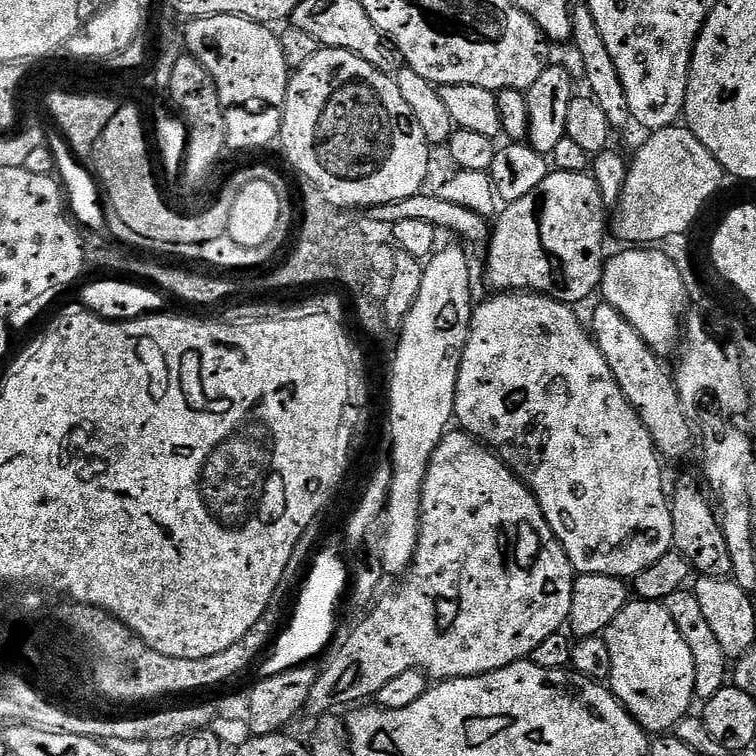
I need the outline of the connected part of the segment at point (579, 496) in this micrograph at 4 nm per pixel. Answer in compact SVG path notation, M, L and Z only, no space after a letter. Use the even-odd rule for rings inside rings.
M500 290L489 300L484 300L475 305L472 310L472 321L468 323L468 336L464 340L464 346L460 354L460 369L456 375L456 397L454 398L454 420L463 431L469 436L480 441L481 444L487 446L491 451L500 457L503 464L507 464L521 480L528 486L529 492L536 497L536 501L540 504L542 514L546 518L546 522L550 526L550 530L556 535L556 539L560 541L561 548L568 555L568 562L573 569L580 574L606 574L607 576L619 576L621 578L631 578L642 570L646 570L646 566L650 566L654 562L658 562L658 558L662 558L673 547L672 543L672 526L671 526L671 510L669 493L664 493L664 472L660 469L662 463L661 457L656 451L656 443L652 441L652 435L649 434L648 428L640 420L640 416L636 413L636 409L632 407L630 401L624 397L622 390L618 386L618 382L614 378L614 374L610 370L610 366L606 362L606 358L600 353L600 347L597 346L595 339L590 335L589 329L580 325L580 320L575 316L573 309L569 305L564 304L561 300L555 300L549 296L540 296L536 292L513 292L511 290Z

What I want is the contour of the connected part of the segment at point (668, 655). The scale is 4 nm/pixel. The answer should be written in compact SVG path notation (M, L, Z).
M633 599L608 623L608 627L602 633L602 639L610 654L610 670L607 678L610 691L645 733L667 733L689 715L688 707L696 696L696 663L690 654L690 646L686 646L678 626L674 626L663 603Z

